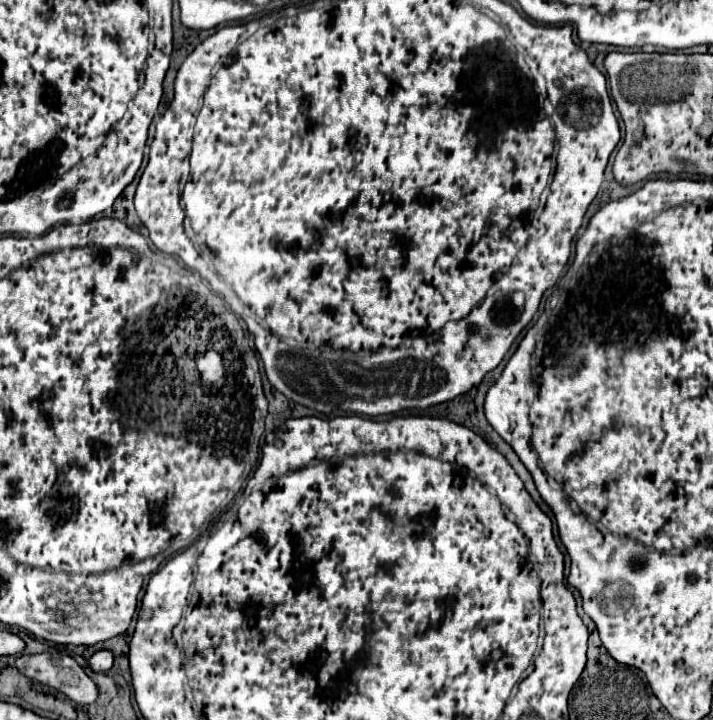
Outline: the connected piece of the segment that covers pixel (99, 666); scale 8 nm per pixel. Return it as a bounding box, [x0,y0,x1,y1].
[89,651,113,673]

